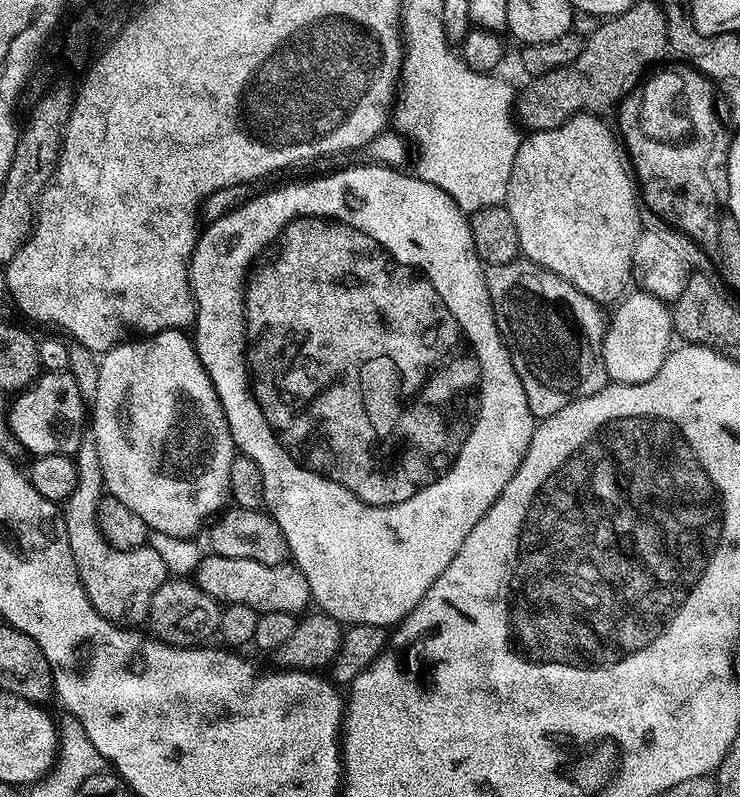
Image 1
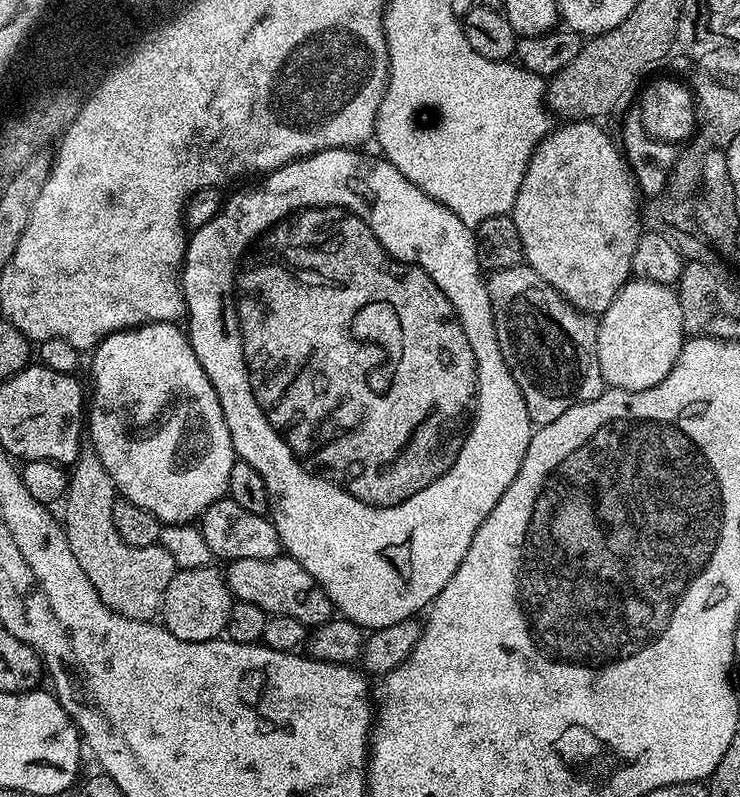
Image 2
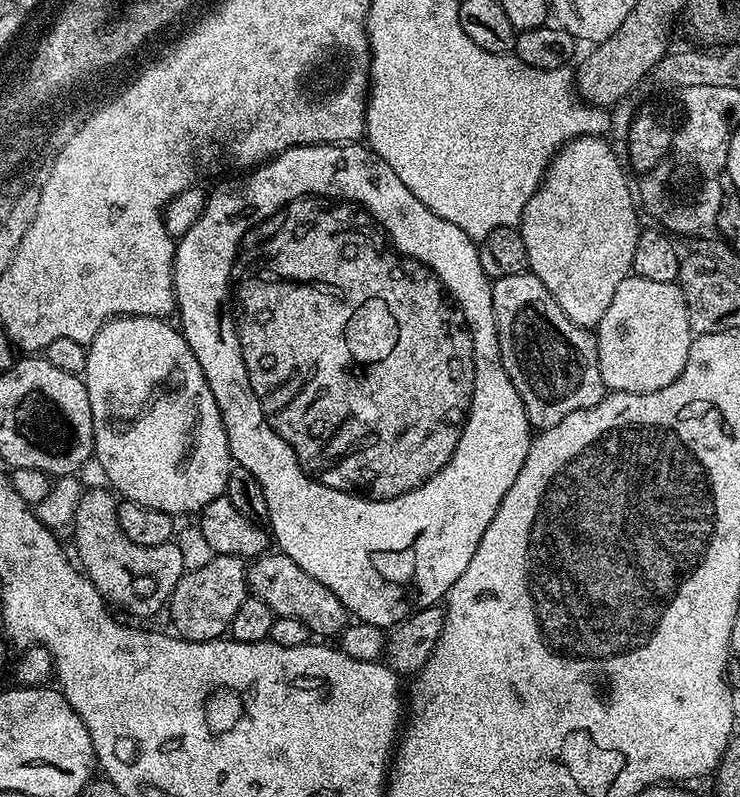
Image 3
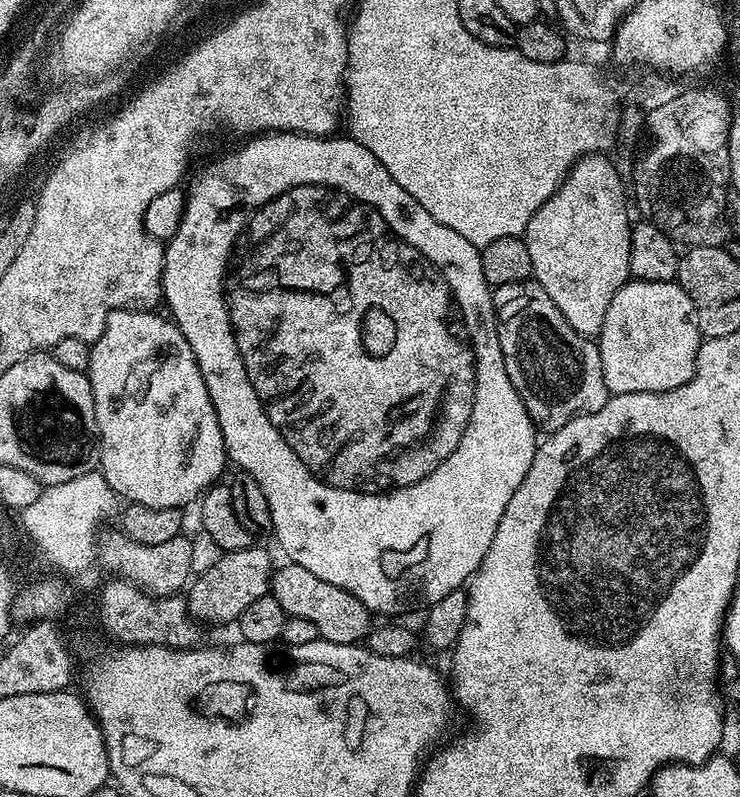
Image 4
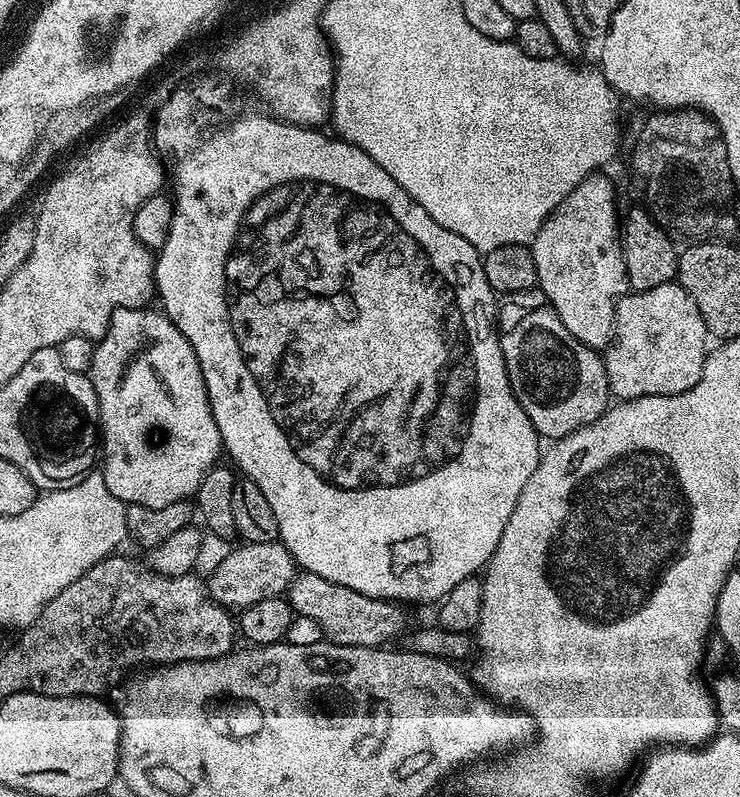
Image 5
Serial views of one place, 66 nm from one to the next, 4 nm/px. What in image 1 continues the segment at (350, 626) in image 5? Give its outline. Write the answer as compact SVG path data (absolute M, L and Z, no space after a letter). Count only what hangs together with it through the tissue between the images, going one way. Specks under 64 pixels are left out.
M208 554L201 559L195 570L194 578L200 588L219 600L221 605L250 606L250 610L261 614L265 612L304 614L309 611L313 603L310 582L306 582L306 574L302 574L302 570L292 562L278 566L266 566L250 558L226 558Z

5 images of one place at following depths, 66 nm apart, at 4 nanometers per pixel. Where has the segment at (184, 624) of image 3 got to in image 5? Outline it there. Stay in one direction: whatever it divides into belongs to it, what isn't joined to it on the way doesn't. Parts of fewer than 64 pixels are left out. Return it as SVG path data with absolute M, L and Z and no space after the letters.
M262 542L233 547L226 559L207 577L208 595L229 610L243 610L262 602L262 598L284 596L292 585L292 579L298 574L298 565L294 557L279 542Z

